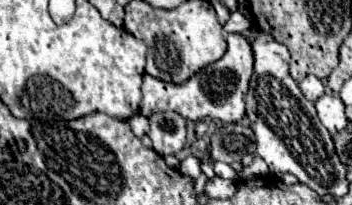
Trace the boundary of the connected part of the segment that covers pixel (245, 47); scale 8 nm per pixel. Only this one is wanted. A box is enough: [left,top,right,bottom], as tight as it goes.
[139,34,253,122]

